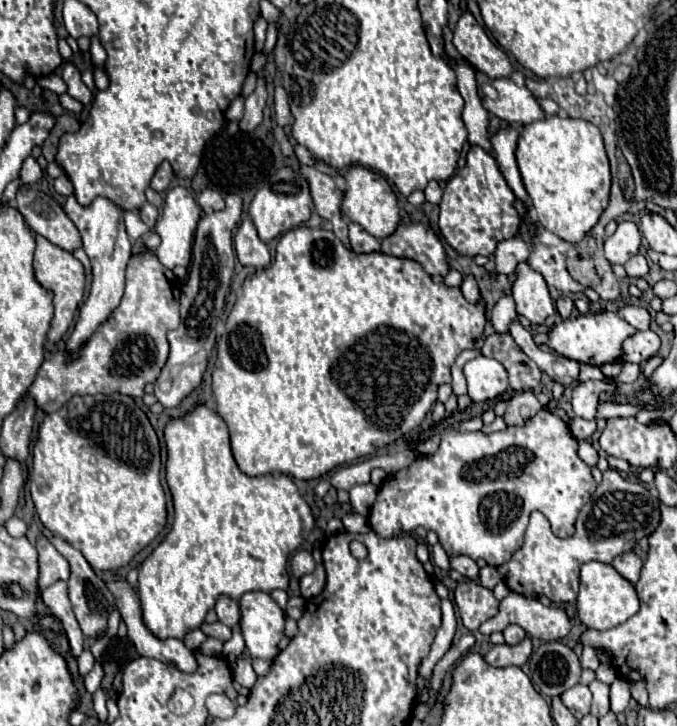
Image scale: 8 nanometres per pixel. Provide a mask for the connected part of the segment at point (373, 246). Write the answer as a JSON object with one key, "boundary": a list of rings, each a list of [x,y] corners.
{"boundary":[[[350,222],[348,230],[350,230],[348,238],[350,238],[354,252],[376,252],[376,250],[380,250],[380,240],[370,236],[362,226]]]}

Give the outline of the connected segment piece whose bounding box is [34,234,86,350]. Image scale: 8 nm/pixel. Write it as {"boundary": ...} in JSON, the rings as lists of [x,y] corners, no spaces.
{"boundary":[[[34,234],[36,240],[36,252],[34,252],[34,276],[38,280],[40,286],[44,286],[46,290],[50,290],[54,294],[54,318],[48,330],[48,350],[54,350],[56,342],[66,334],[66,330],[70,328],[74,314],[84,298],[84,266],[64,248],[48,242],[44,236]]]}

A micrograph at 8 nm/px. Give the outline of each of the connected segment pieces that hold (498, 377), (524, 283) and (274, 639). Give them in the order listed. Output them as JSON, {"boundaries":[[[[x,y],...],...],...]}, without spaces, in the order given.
{"boundaries":[[[[478,356],[464,366],[468,380],[468,396],[474,402],[498,398],[508,388],[508,374],[498,360]]],[[[526,262],[518,264],[516,282],[512,288],[516,300],[516,312],[530,320],[530,324],[544,324],[544,320],[554,314],[554,302],[550,298],[544,278],[528,268]]],[[[246,592],[238,604],[246,648],[252,658],[272,662],[280,652],[278,642],[284,638],[286,616],[282,608],[266,592]]]]}

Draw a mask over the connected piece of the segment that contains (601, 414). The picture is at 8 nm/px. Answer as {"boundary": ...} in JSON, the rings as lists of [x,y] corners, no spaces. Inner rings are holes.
{"boundary":[[[606,402],[606,404],[600,404],[598,406],[598,418],[616,418],[616,416],[634,416],[640,408],[638,406],[630,406],[630,404],[612,404],[612,402]]]}

